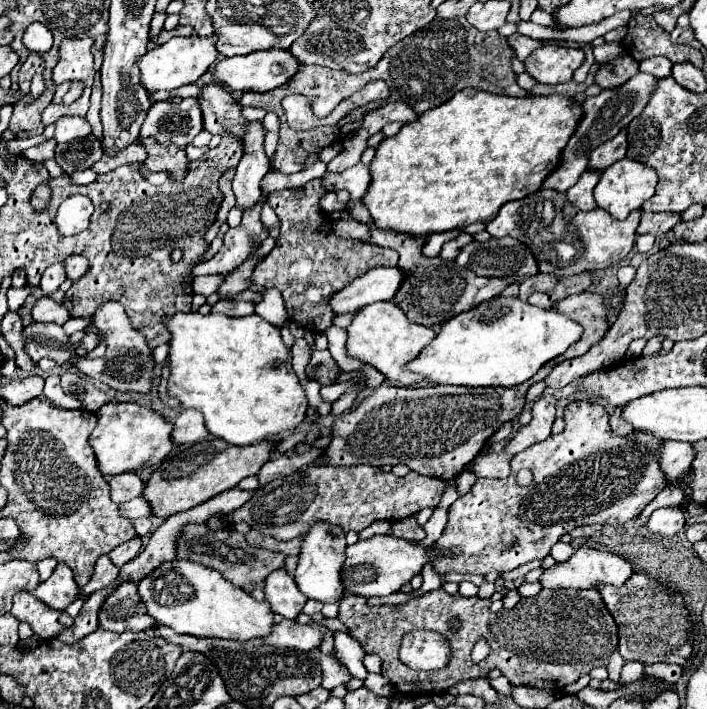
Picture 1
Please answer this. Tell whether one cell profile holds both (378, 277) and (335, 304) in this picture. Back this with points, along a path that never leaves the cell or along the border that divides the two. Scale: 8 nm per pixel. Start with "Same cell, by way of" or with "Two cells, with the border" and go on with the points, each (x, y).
Same cell, by way of (337, 300)

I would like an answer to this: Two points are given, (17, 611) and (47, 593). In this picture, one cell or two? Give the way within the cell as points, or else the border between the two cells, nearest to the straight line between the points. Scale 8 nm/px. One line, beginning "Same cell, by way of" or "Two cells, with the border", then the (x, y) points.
Two cells, with the border (33, 593), (41, 602), (43, 602), (45, 606), (48, 606), (49, 608), (54, 608), (55, 610), (65, 611)

